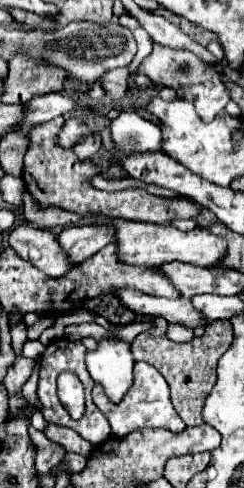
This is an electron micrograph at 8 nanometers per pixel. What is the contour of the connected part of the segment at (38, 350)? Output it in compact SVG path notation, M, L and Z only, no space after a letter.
M39 340L27 341L22 349L23 356L36 359L40 357L45 351L46 346L44 346Z

